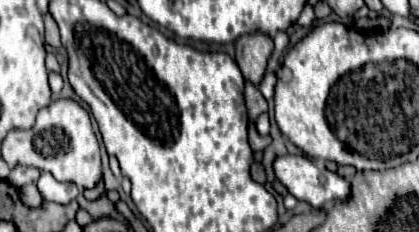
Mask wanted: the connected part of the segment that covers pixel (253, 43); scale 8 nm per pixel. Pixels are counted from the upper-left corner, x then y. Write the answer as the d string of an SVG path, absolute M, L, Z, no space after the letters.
M246 34L238 38L236 62L238 68L242 70L244 80L252 82L254 86L260 84L272 50L274 50L274 42L264 34Z

